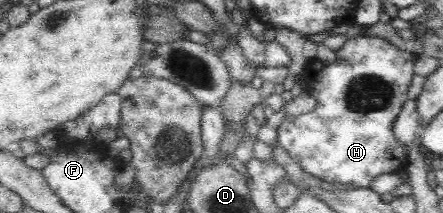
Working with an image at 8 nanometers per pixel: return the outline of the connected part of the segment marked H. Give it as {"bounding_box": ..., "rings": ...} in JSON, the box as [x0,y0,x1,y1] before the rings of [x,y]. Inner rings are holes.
{"bounding_box":[277,35,416,188],"rings":[[[359,35],[354,39],[345,41],[336,53],[338,54],[338,58],[340,58],[338,63],[324,65],[325,68],[323,68],[323,70],[315,72],[315,78],[309,78],[306,80],[308,88],[307,94],[317,99],[317,106],[315,107],[315,110],[296,117],[285,115],[282,123],[277,129],[278,146],[281,146],[281,148],[289,154],[289,158],[293,158],[295,162],[299,162],[299,166],[302,166],[305,172],[309,172],[309,174],[313,174],[313,176],[317,176],[317,178],[322,178],[323,180],[334,184],[354,184],[359,188],[369,188],[373,180],[375,180],[375,178],[377,178],[380,174],[393,173],[395,170],[402,168],[406,164],[408,155],[407,149],[405,149],[405,147],[401,147],[401,145],[397,143],[397,139],[395,139],[393,131],[391,131],[391,126],[393,126],[393,121],[395,120],[399,110],[401,110],[403,102],[405,102],[405,99],[407,98],[407,90],[416,74],[416,54],[399,50],[399,48],[395,47],[395,45],[391,45],[391,43],[381,38]]]}

